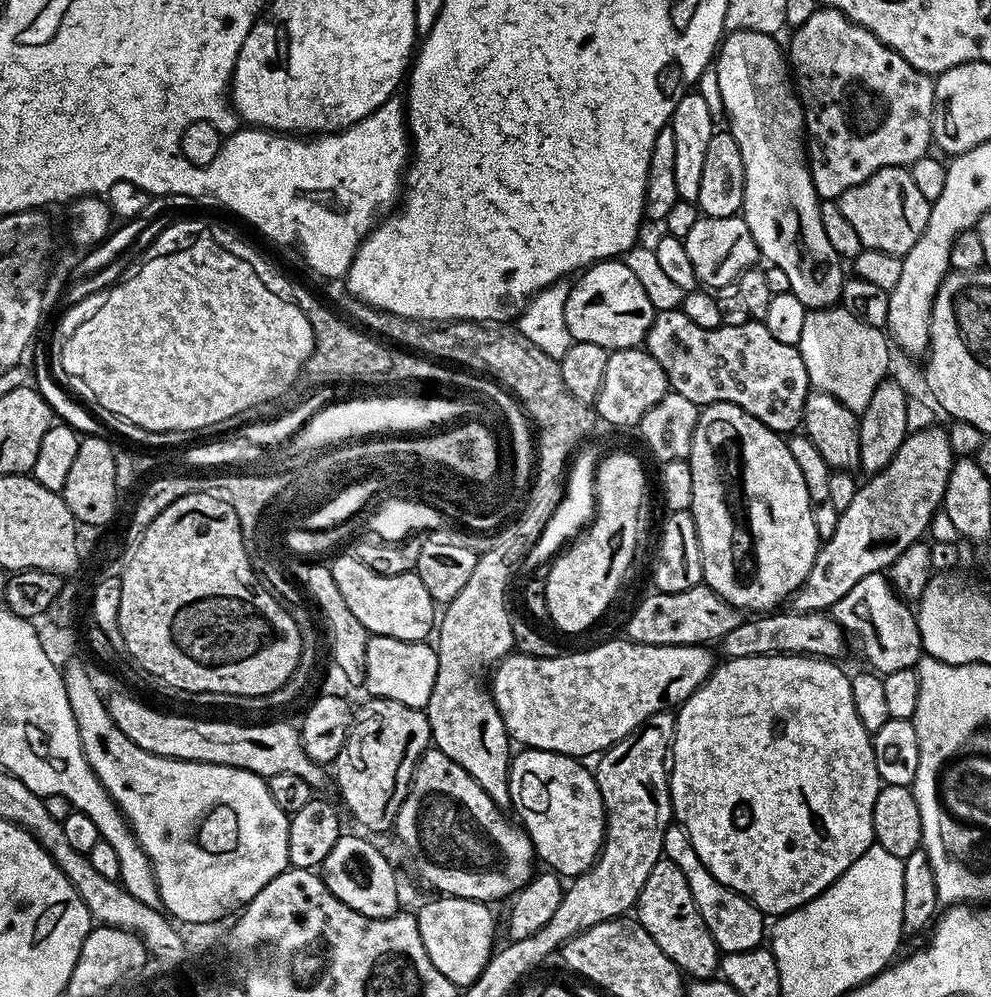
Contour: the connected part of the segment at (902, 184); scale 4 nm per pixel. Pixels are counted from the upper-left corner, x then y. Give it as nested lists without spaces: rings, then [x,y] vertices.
[[[907,167],[883,168],[861,184],[850,186],[838,198],[842,215],[854,226],[864,248],[886,250],[886,254],[904,257],[918,242],[922,230],[926,230],[928,221],[929,197],[923,196],[914,183],[911,171]]]

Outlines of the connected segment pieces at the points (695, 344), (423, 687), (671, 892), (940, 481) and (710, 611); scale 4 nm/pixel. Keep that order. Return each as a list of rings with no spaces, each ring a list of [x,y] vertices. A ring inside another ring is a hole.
[[[680,308],[657,311],[648,331],[646,350],[662,366],[671,391],[690,398],[697,406],[709,404],[733,404],[746,414],[758,418],[770,430],[781,434],[792,434],[801,427],[804,407],[810,391],[806,365],[800,357],[797,345],[778,342],[774,334],[761,321],[745,319],[745,324],[725,322],[719,328],[703,328],[690,322]]]
[[[369,635],[366,646],[366,674],[363,691],[377,696],[380,702],[393,700],[402,706],[427,709],[430,690],[434,690],[434,678],[438,674],[436,649],[431,643],[406,642],[389,636]]]
[[[666,858],[654,862],[654,870],[650,870],[650,878],[646,878],[646,886],[642,886],[640,896],[636,900],[634,916],[638,923],[658,942],[658,946],[673,962],[679,966],[681,973],[692,980],[711,980],[720,971],[720,947],[714,942],[714,934],[706,930],[706,922],[702,922],[702,914],[698,914],[698,906],[694,906],[694,894],[690,894],[690,885],[682,870],[674,866]]]
[[[931,426],[916,431],[909,431],[908,437],[902,442],[902,446],[898,446],[898,454],[894,454],[894,458],[890,458],[890,462],[882,469],[881,472],[873,472],[867,477],[868,480],[859,485],[854,494],[854,499],[850,502],[850,506],[846,506],[846,510],[842,510],[838,518],[838,526],[834,526],[834,534],[830,534],[828,540],[821,543],[820,548],[816,551],[814,558],[814,566],[810,570],[810,574],[806,578],[806,582],[802,582],[802,586],[798,586],[798,590],[790,597],[790,608],[794,612],[822,612],[825,610],[835,609],[836,603],[839,602],[846,594],[850,594],[853,586],[858,586],[858,582],[862,578],[866,578],[866,574],[874,574],[875,572],[884,572],[892,567],[894,558],[898,558],[898,554],[902,554],[902,550],[906,550],[906,546],[917,543],[929,531],[932,522],[932,516],[936,512],[941,511],[944,495],[946,494],[946,482],[950,478],[950,470],[954,463],[954,455],[952,452],[950,438],[947,431],[939,426]]]
[[[701,582],[690,590],[681,592],[653,591],[632,612],[628,620],[627,639],[635,644],[649,644],[650,646],[678,646],[679,644],[711,645],[719,642],[723,636],[730,634],[734,626],[738,626],[742,619],[741,609],[730,602],[726,602],[716,592]]]

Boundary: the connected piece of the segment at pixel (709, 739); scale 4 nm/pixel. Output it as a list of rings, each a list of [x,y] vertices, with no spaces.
[[[785,654],[783,656],[755,656],[754,658],[725,659],[723,663],[724,664],[717,663],[715,667],[713,667],[704,685],[694,694],[690,694],[690,698],[679,705],[678,711],[676,712],[676,733],[672,739],[670,749],[670,787],[672,790],[672,811],[674,813],[674,820],[675,823],[680,824],[686,830],[690,842],[694,842],[694,850],[698,850],[698,858],[702,858],[706,870],[710,870],[710,874],[714,874],[714,878],[718,878],[718,882],[722,882],[730,890],[742,894],[751,904],[758,905],[761,912],[771,914],[773,917],[783,916],[784,913],[794,910],[798,906],[810,902],[818,894],[822,894],[822,890],[829,888],[829,886],[873,844],[872,819],[874,818],[874,798],[878,798],[882,781],[878,774],[878,766],[874,766],[872,738],[870,733],[866,730],[866,726],[862,726],[862,722],[858,718],[858,710],[854,710],[854,694],[850,694],[849,673],[847,671],[844,673],[843,670],[836,665],[836,662],[833,662],[831,659]]]

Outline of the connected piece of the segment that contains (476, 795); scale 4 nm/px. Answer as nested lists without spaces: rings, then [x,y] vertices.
[[[432,746],[420,756],[416,764],[412,784],[396,815],[394,833],[397,842],[404,847],[405,854],[412,859],[417,878],[429,884],[436,891],[433,893],[493,902],[503,896],[511,897],[517,890],[524,888],[534,875],[532,839],[523,827],[515,823],[512,825],[504,815],[490,794],[486,794],[486,790],[482,790],[482,786],[478,786],[478,782],[474,782],[474,778],[470,778],[462,766],[458,766],[458,762],[450,762],[446,754]]]

